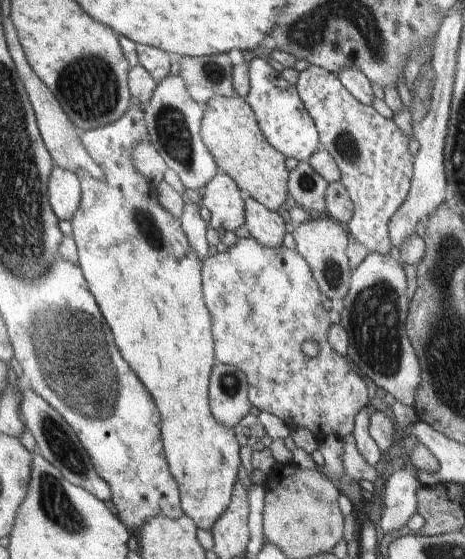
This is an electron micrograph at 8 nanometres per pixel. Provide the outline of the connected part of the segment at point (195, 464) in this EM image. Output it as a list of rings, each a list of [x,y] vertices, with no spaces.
[[[133,100],[117,121],[80,132],[83,147],[101,167],[105,177],[104,181],[99,181],[85,170],[75,172],[79,178],[81,199],[75,215],[70,219],[72,237],[78,247],[78,266],[89,281],[88,288],[115,335],[118,350],[133,367],[159,408],[164,454],[179,488],[184,515],[188,515],[198,528],[210,531],[231,501],[237,469],[241,465],[240,445],[234,431],[220,424],[210,410],[208,385],[217,361],[211,316],[201,293],[202,259],[190,244],[180,220],[159,203],[157,189],[138,172],[132,162],[134,147],[139,142],[148,141],[145,111],[138,105],[139,102]]]

